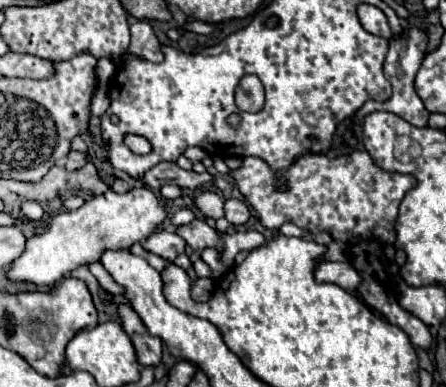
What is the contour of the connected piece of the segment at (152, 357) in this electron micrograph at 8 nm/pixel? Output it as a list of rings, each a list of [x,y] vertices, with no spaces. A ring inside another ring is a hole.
[[[125,304],[119,306],[119,316],[121,316],[121,324],[125,328],[125,332],[129,334],[139,364],[141,366],[157,366],[161,362],[161,338],[151,336],[143,324],[143,320],[137,316],[137,312]]]

